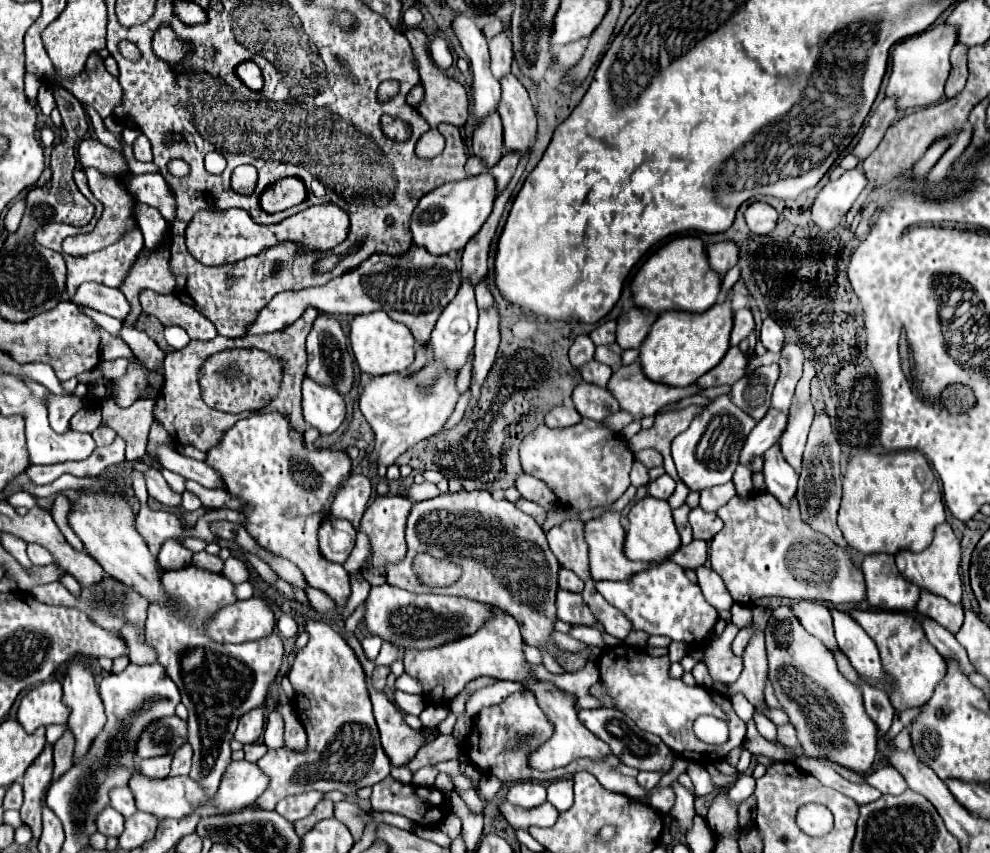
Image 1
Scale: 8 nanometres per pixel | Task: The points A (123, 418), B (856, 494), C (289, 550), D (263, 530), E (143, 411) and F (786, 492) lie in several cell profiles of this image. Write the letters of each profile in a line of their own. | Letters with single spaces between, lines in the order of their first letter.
A E
B
C D
F

